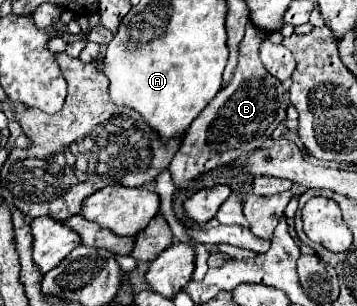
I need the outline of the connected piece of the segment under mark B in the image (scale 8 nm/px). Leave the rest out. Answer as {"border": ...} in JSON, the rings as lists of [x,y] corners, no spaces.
{"border":[[[248,19],[232,81],[222,91],[218,91],[218,95],[208,103],[208,107],[188,127],[180,149],[176,151],[176,157],[168,167],[178,189],[186,187],[204,171],[226,165],[236,157],[242,157],[244,153],[260,149],[270,139],[272,131],[286,119],[286,109],[290,105],[286,91],[282,83],[264,69],[258,57],[258,47],[264,39],[264,29],[260,29],[252,23],[252,19]]]}

